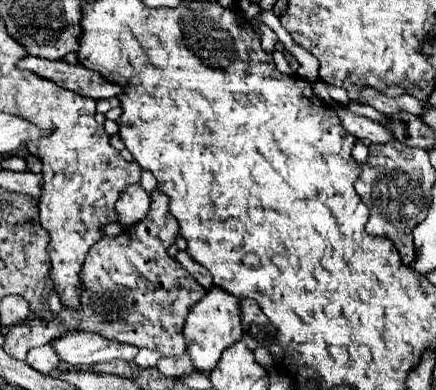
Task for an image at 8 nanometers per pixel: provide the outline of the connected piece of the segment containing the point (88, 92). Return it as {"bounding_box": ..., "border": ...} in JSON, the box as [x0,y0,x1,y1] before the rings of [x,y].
{"bounding_box":[17,57,123,99],"border":[[[25,57],[17,63],[19,69],[29,69],[45,79],[55,81],[59,87],[69,89],[73,93],[79,93],[83,97],[91,99],[105,99],[115,97],[123,89],[117,83],[111,83],[103,79],[99,73],[83,67],[83,65],[71,65],[67,61],[47,61],[43,57]]]}

